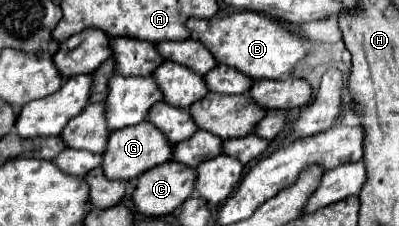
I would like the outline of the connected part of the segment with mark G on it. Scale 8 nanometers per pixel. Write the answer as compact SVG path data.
M143 121L141 125L123 127L123 129L109 133L109 143L103 153L101 167L103 167L107 179L131 181L131 179L137 179L147 169L169 161L171 153L173 153L173 145L167 141L167 137L157 127L153 127L149 121Z

